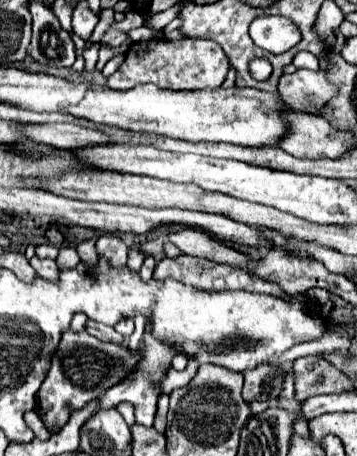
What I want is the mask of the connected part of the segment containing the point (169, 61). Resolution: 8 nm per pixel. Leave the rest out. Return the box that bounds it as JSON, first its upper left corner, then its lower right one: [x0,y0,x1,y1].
[108,40,230,90]

